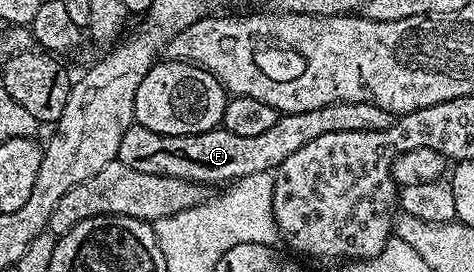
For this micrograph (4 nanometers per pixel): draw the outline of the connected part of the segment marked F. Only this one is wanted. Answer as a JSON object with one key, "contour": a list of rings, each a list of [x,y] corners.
{"contour":[[[332,103],[328,107],[316,107],[316,111],[279,116],[278,122],[260,135],[236,135],[225,127],[196,135],[160,135],[135,123],[124,131],[124,139],[120,139],[117,160],[150,175],[172,175],[213,187],[221,181],[235,183],[242,177],[269,174],[277,170],[288,155],[312,143],[312,139],[320,139],[320,135],[332,135],[332,131],[384,131],[395,120],[395,114],[384,111],[384,107],[376,107],[376,103]]]}

